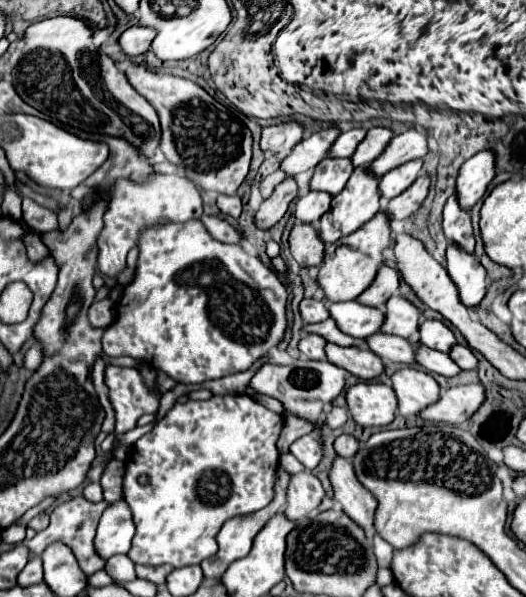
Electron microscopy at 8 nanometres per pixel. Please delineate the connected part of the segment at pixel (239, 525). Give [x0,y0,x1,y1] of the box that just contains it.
[201,468,291,580]

